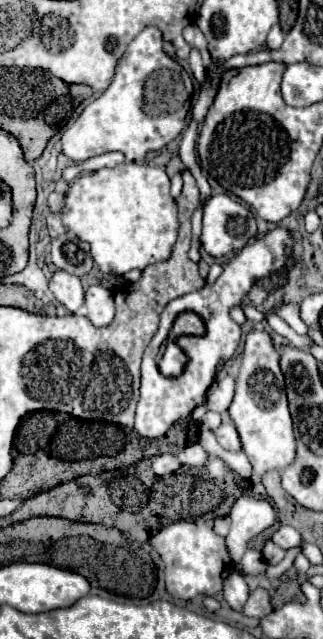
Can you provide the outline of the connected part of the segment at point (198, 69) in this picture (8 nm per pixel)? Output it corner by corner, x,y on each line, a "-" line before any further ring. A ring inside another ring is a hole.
192,49
188,61
190,61
190,67
192,67
194,77
196,77
200,83
204,83
204,63
202,63
202,57
200,57
198,49

